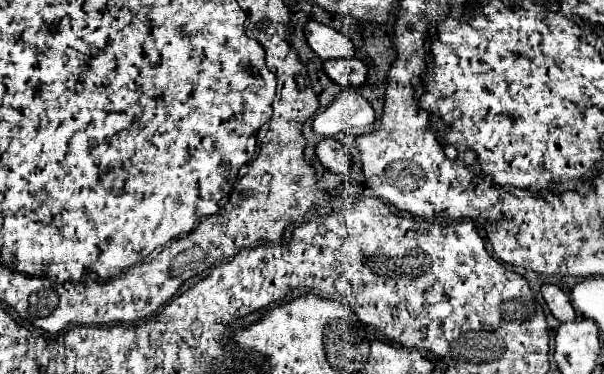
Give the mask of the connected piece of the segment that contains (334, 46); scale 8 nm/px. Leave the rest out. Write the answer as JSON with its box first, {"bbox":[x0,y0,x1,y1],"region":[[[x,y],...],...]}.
{"bbox":[304,21,354,61],"region":[[[310,21],[306,25],[304,33],[306,33],[308,45],[324,61],[326,59],[348,59],[348,57],[354,57],[352,43],[342,33],[330,29],[330,27],[322,25],[322,23]]]}

